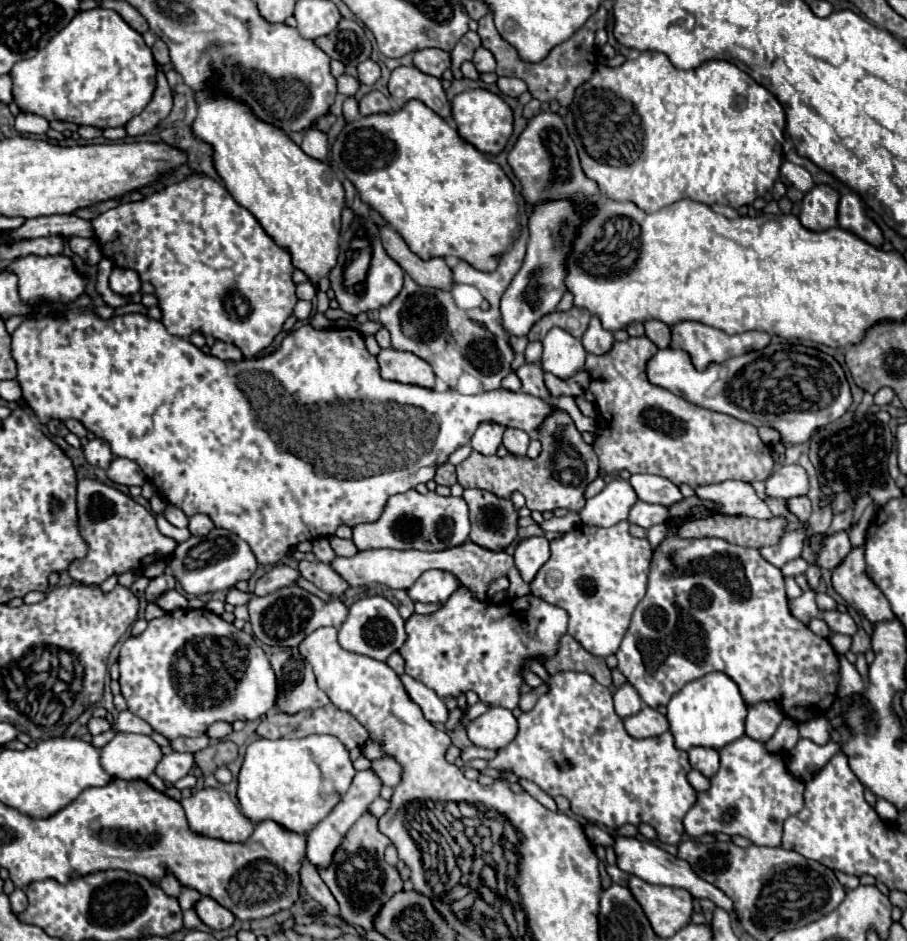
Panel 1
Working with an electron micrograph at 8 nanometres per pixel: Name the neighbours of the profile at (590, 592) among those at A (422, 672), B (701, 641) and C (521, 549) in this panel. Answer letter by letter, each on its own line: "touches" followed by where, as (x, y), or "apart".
A: touches (556, 605)
B: touches (637, 603)
C: touches (544, 564)

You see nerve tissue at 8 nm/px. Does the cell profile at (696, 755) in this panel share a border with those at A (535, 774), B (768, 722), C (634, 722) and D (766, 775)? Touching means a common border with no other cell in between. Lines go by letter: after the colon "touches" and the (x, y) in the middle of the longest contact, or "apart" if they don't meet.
A: touches (688, 760)
B: apart
C: apart
D: touches (719, 765)

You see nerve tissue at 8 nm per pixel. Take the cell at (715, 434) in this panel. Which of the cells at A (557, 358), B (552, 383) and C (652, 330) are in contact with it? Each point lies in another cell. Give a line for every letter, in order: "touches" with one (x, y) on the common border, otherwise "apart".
A: touches (584, 361)
B: touches (589, 378)
C: touches (652, 342)

